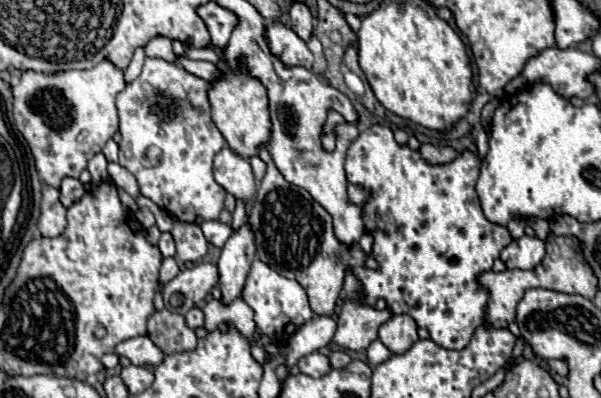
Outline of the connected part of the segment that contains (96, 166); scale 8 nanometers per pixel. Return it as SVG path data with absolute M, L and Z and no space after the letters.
M96 154L96 156L90 160L88 170L90 170L94 182L100 182L100 180L106 180L106 178L108 178L108 174L106 174L106 164L108 164L108 162L106 162L104 154Z

